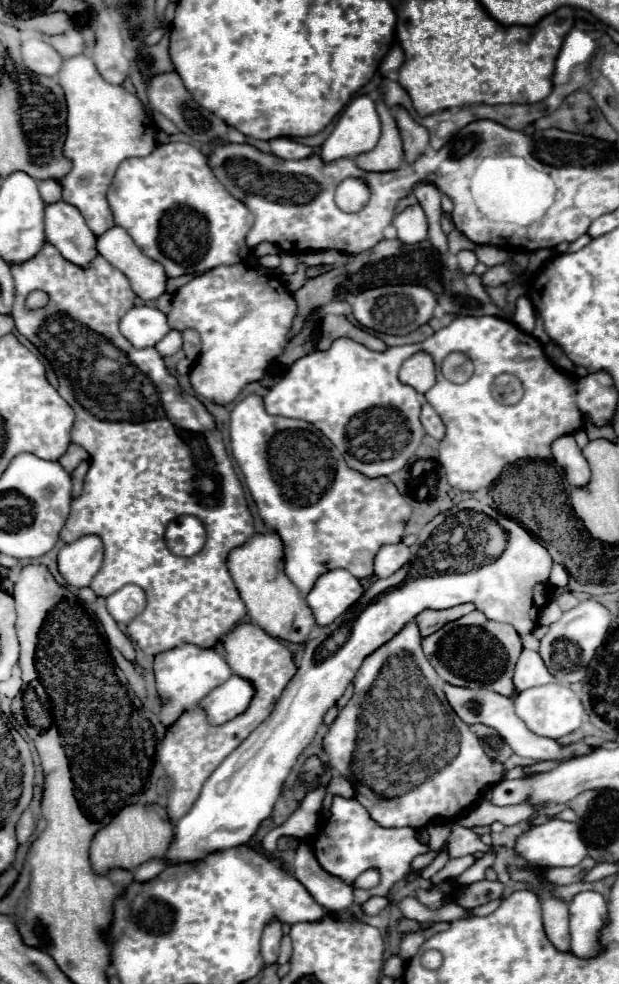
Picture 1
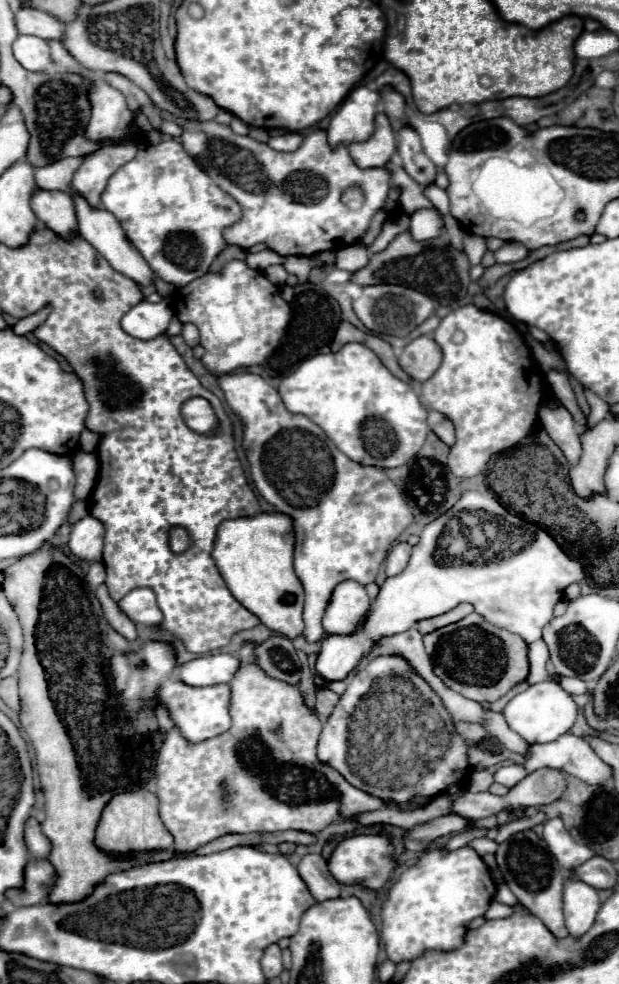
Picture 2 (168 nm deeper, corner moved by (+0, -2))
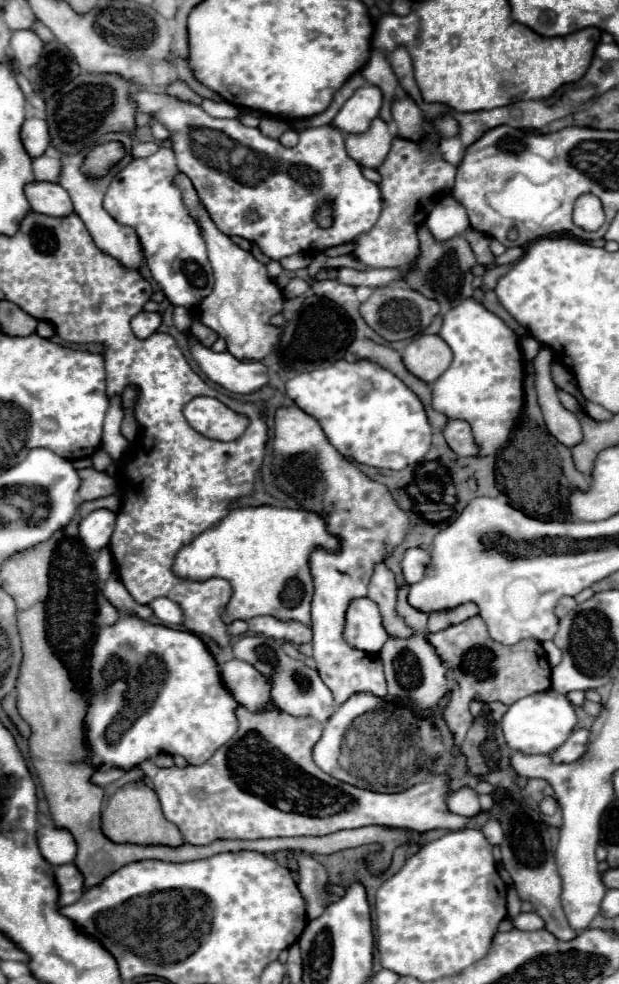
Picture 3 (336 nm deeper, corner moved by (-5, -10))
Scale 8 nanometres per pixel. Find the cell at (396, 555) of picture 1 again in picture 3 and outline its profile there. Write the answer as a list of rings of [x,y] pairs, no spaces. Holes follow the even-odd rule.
[[[407,549],[403,557],[403,577],[407,583],[417,583],[425,577],[425,569],[431,563],[431,553],[427,549]]]

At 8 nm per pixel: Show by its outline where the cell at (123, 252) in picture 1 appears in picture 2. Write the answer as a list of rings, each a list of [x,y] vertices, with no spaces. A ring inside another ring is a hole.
[[[72,195],[74,203],[76,203],[76,217],[78,217],[78,235],[84,237],[118,273],[126,275],[128,279],[132,279],[134,283],[146,287],[152,283],[154,273],[148,267],[148,263],[142,259],[142,255],[138,253],[138,249],[130,243],[130,239],[126,237],[124,229],[120,227],[118,219],[114,215],[110,215],[106,209],[92,209],[86,199],[82,199],[80,195]]]

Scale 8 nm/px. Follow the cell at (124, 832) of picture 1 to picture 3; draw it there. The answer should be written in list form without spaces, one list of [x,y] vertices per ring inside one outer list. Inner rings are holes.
[[[135,781],[135,783],[127,783],[127,787],[119,787],[107,801],[101,823],[103,823],[103,833],[115,843],[169,845],[169,847],[179,847],[183,843],[181,831],[163,817],[155,791],[147,787],[143,781]]]

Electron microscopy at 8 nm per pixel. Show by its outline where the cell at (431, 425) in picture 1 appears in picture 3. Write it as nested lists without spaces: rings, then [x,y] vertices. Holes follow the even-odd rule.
[[[455,419],[455,421],[449,421],[447,427],[443,429],[443,435],[447,439],[447,445],[457,453],[457,455],[477,455],[479,453],[479,447],[473,439],[473,431],[471,431],[471,425],[463,419]]]

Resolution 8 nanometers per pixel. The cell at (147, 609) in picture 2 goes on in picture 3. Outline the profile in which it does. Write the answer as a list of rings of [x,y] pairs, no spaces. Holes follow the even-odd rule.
[[[159,597],[159,599],[151,601],[149,607],[153,609],[155,617],[161,623],[165,623],[165,625],[181,625],[183,623],[183,611],[181,611],[181,607],[175,601],[167,599],[167,597]]]

